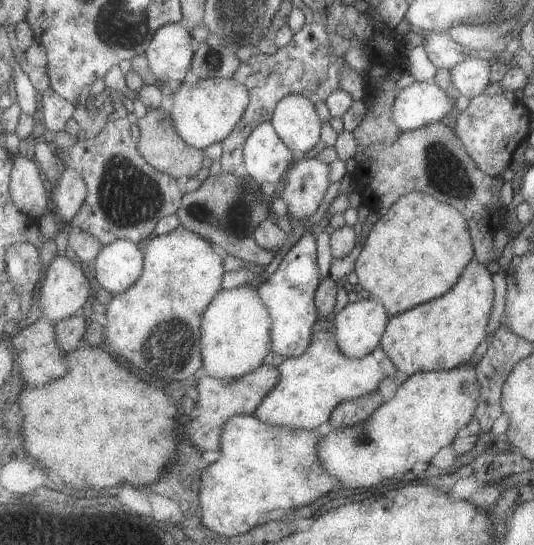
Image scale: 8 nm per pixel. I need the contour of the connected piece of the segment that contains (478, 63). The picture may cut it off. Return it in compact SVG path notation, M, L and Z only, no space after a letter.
M488 56L467 57L465 61L461 61L449 69L451 82L461 95L469 99L480 95L491 84L489 81L489 66L491 65Z

